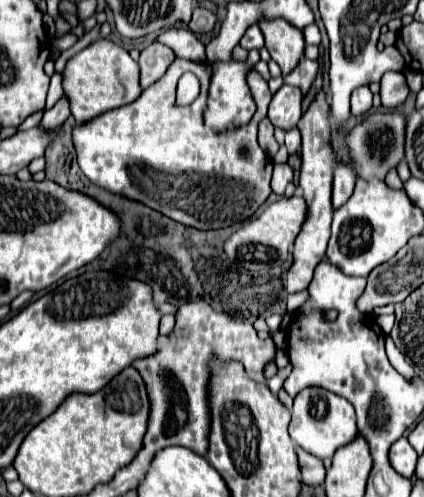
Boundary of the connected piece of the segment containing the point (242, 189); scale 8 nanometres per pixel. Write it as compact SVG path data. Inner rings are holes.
M177 57L163 81L145 89L133 103L75 125L73 147L77 165L97 187L139 201L187 227L221 229L231 223L241 223L271 195L269 181L273 171L273 163L257 143L257 127L267 115L271 101L269 85L257 71L247 75L247 83L257 103L251 125L245 125L245 129L229 129L227 133L207 133L203 113L207 107L209 71L205 65ZM187 71L199 77L201 91L191 105L179 107L175 105L175 89L179 77Z

